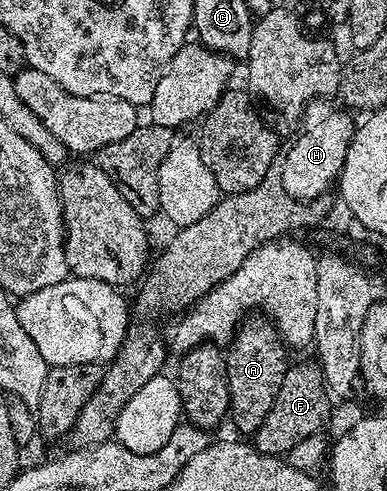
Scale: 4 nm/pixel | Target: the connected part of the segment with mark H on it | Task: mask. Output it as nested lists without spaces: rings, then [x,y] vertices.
[[[316,100],[308,104],[301,119],[303,131],[292,140],[287,155],[286,150],[282,155],[277,173],[283,185],[283,193],[288,198],[295,198],[299,202],[322,198],[328,193],[330,186],[332,189],[336,185],[339,174],[343,171],[345,156],[357,129],[357,122],[350,118],[352,115],[346,109],[338,105],[330,106],[331,104],[327,100]]]

